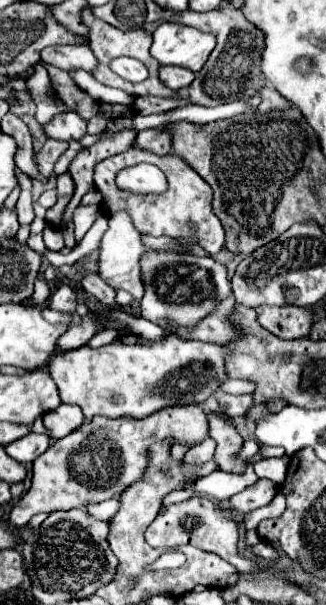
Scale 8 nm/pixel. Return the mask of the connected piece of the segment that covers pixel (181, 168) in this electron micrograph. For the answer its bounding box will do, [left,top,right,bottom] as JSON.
[95,148,225,256]

